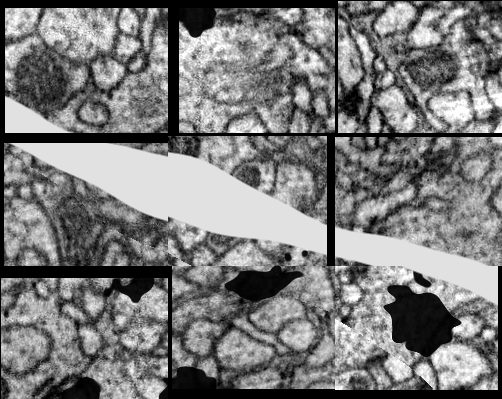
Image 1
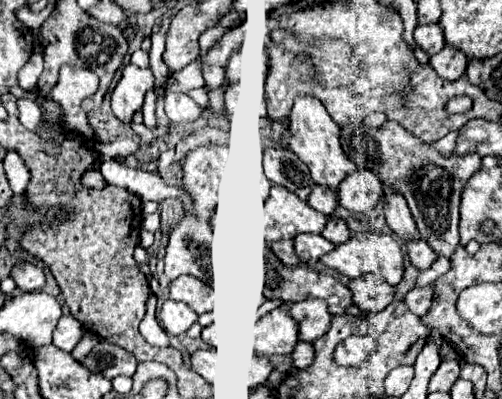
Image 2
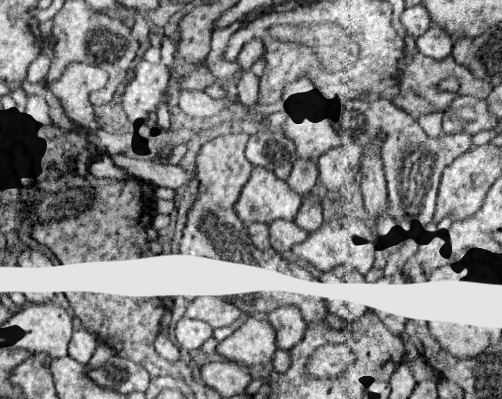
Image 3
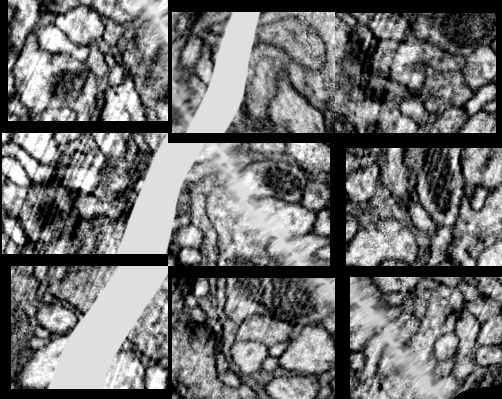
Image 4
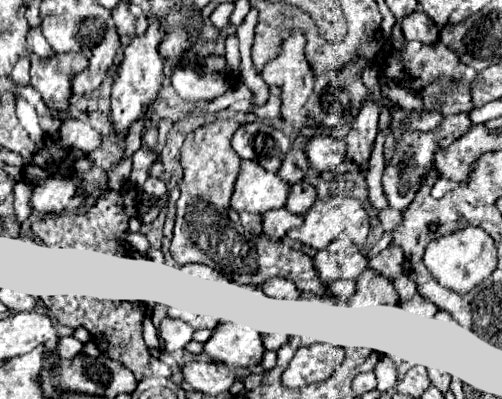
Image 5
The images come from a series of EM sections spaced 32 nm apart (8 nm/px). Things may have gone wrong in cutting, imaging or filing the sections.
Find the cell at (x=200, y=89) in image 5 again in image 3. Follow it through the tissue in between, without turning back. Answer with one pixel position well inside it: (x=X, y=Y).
(x=194, y=103)

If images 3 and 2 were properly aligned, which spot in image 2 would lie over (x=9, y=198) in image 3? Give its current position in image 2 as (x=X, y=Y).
(x=3, y=210)

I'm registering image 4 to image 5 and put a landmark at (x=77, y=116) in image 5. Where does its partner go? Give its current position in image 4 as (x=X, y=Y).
(x=65, y=162)

